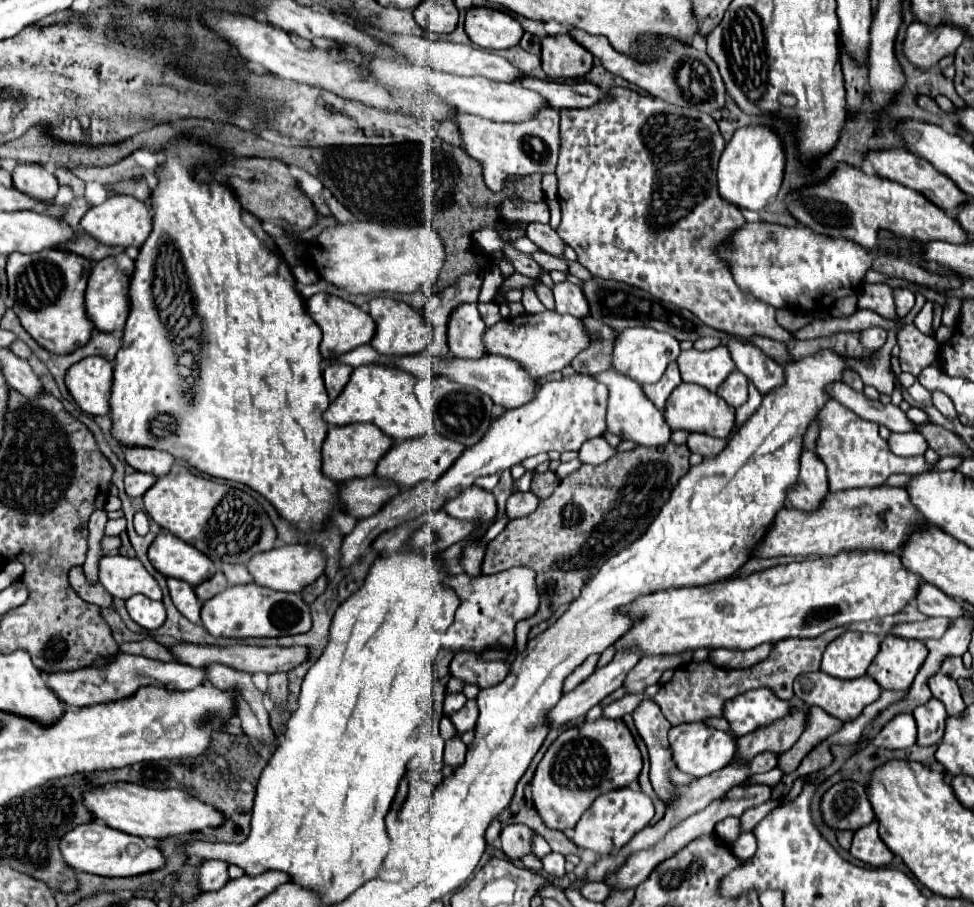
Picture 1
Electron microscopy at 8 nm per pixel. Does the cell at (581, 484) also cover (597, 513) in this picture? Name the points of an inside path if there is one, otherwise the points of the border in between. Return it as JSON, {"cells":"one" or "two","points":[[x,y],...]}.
{"cells":"one","points":[[583,499]]}

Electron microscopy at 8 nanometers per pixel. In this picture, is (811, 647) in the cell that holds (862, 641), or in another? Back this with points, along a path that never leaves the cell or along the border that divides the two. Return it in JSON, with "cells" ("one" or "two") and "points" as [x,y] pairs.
{"cells":"two","points":[[821,671],[821,661],[828,644],[849,629]]}

